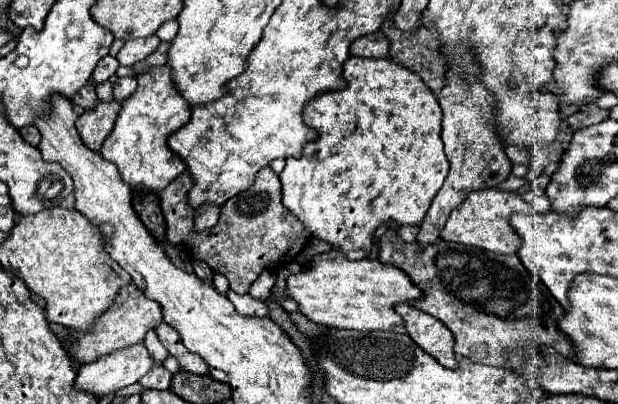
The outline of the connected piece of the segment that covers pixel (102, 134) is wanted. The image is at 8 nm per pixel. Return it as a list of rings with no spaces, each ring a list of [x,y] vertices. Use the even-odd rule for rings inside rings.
[[[99,101],[93,111],[85,111],[77,119],[77,131],[89,149],[93,151],[101,149],[103,141],[113,131],[119,109],[121,109],[121,103],[117,101],[111,101],[111,103]]]

